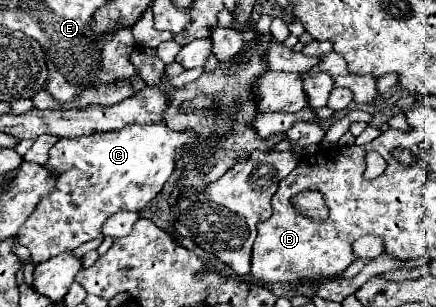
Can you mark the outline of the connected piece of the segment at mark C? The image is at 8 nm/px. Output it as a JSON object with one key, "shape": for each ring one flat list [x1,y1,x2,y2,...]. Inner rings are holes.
{"shape":[[165,123,155,125,127,125,119,131,107,131,107,133,91,133,87,137,65,137,59,139,51,151,47,167,59,175,55,191,39,201,33,215,21,225,19,229,19,241,31,251,31,259,35,265,67,251,75,249,85,241,91,241,95,237,103,237,101,227,103,223,119,211,141,211,165,185,165,181,171,177,175,167,175,155,189,143,197,139,197,133,187,131,175,131,169,129]]}

